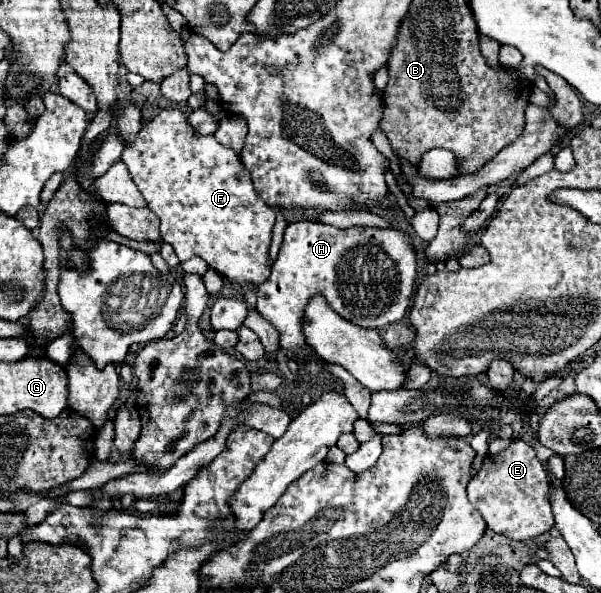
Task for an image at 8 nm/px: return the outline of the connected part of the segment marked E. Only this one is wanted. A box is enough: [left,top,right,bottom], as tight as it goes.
[468,437,552,541]

